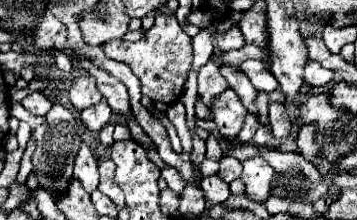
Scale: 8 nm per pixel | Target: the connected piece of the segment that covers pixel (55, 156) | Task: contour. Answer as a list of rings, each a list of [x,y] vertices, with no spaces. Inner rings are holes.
[[[53,104],[53,108],[47,112],[45,118],[47,118],[45,124],[41,124],[35,130],[37,150],[33,154],[33,164],[35,164],[35,170],[39,174],[39,184],[51,192],[61,192],[67,188],[67,182],[71,180],[73,160],[75,160],[75,154],[79,150],[81,136],[79,136],[75,114],[71,110],[67,110],[65,106]]]

